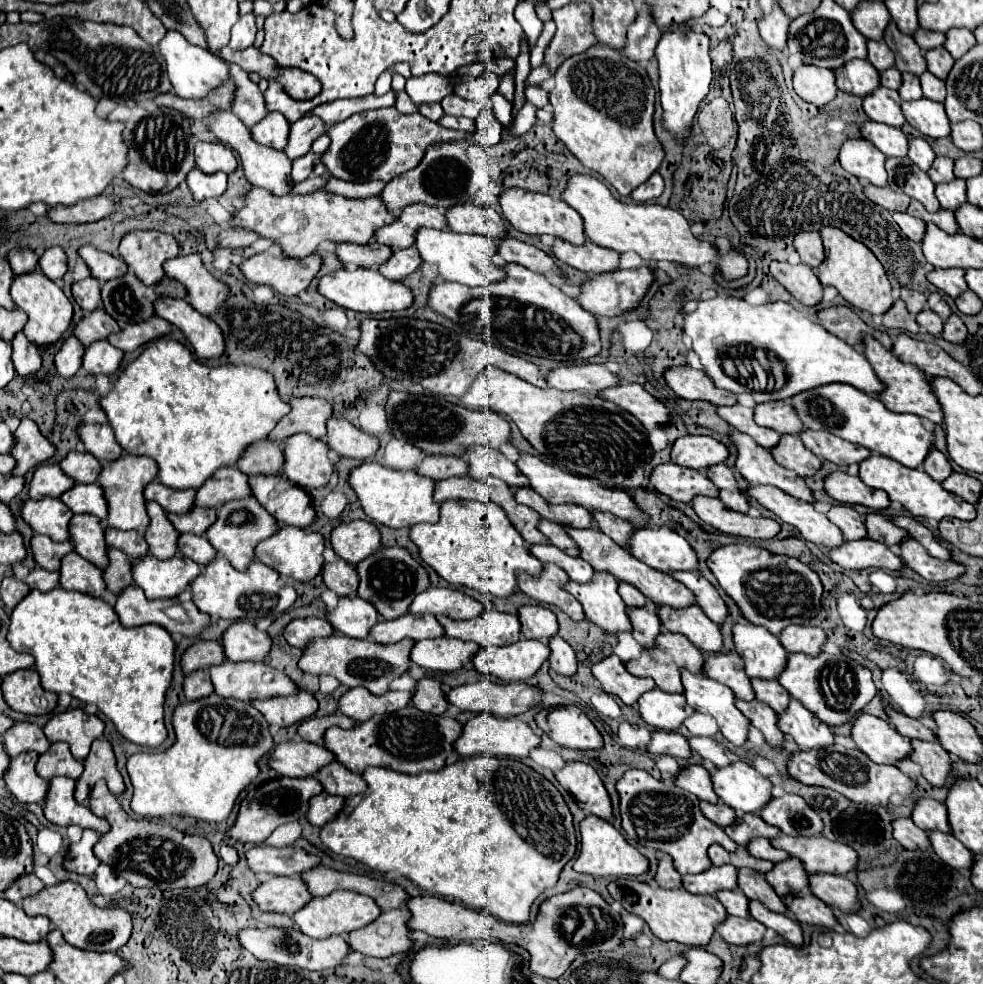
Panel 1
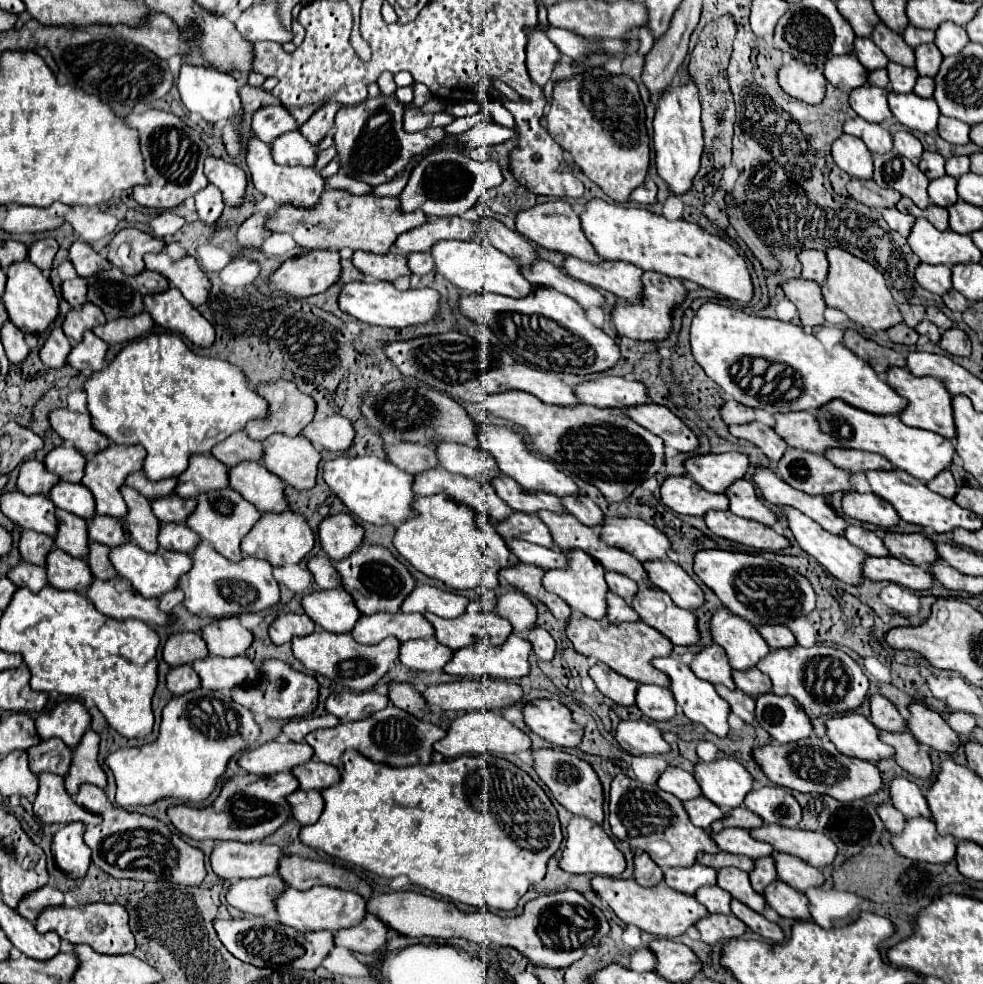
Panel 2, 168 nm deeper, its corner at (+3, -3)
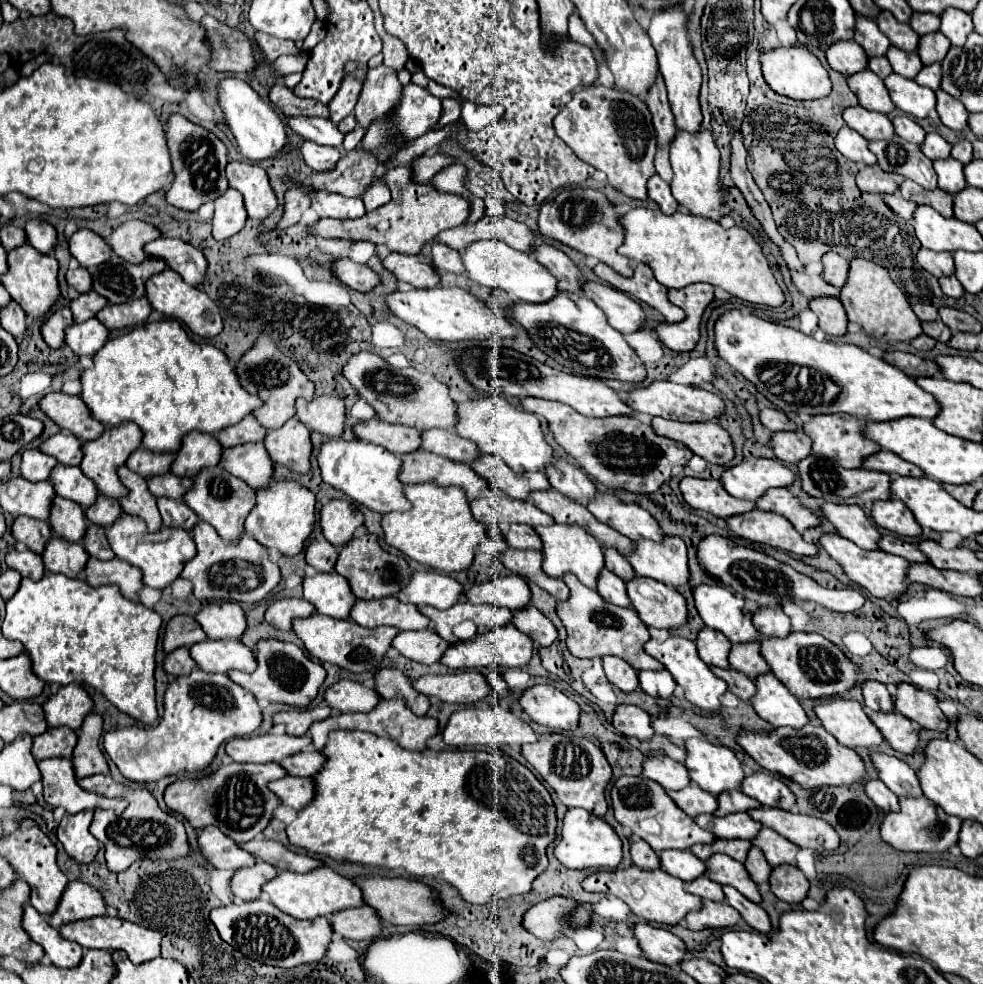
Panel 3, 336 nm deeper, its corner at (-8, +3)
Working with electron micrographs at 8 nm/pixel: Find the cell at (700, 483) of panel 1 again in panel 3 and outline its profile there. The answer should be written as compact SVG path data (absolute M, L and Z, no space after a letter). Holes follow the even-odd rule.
M684 477L680 481L680 491L684 501L692 509L708 511L716 517L728 519L734 513L746 513L754 509L752 501L736 499L726 493L726 489L716 479L700 479L700 477Z

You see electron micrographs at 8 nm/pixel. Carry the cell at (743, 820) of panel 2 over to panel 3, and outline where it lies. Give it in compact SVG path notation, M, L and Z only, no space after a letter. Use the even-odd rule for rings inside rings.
M742 791L736 793L720 793L718 797L718 809L716 809L716 817L726 817L732 813L742 813L748 809L756 809L760 807L758 801L754 801L752 797L746 797Z

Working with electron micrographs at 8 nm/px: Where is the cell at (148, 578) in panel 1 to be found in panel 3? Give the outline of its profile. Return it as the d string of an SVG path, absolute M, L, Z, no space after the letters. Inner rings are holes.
M126 513L116 525L112 525L110 531L106 531L106 535L116 557L138 567L144 575L144 585L156 589L166 589L174 579L180 577L184 565L196 557L196 545L190 533L182 529L166 529L166 527L162 527L158 533L148 533L144 521Z

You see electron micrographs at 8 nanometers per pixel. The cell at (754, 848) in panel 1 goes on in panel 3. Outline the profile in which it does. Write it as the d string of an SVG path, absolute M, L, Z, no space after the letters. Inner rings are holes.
M734 813L728 817L700 815L700 817L696 817L696 823L700 827L704 827L706 831L714 833L718 839L754 841L762 829L762 825L758 821L752 821L752 817L748 813Z

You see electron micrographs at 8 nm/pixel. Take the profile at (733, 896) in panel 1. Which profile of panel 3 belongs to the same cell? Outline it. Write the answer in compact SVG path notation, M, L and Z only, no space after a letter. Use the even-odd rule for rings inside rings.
M698 877L696 881L688 883L688 891L692 891L694 895L702 897L702 899L710 899L710 901L724 901L724 891L722 891L722 885L708 879L708 877Z

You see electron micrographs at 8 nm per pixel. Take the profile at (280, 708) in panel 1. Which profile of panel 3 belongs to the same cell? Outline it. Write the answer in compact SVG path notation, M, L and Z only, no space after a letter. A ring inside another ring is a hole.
M264 639L256 647L256 659L258 667L254 673L246 675L240 671L232 671L230 679L250 691L260 703L286 703L290 707L308 707L316 695L320 685L326 679L326 671L320 663L314 663L304 655L304 651L292 643L276 641L276 639Z

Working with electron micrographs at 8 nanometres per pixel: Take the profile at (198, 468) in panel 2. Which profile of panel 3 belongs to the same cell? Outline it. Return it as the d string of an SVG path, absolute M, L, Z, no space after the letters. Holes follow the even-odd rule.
M192 433L192 437L184 437L184 449L176 455L172 463L172 473L178 477L196 477L202 469L212 469L220 463L222 445L216 437L208 437L206 433Z

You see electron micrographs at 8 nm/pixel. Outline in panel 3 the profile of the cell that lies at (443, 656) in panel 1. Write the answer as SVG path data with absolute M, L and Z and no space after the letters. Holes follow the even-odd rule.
M424 629L424 631L400 631L394 637L392 647L412 661L432 665L442 659L450 643L444 641L434 629Z

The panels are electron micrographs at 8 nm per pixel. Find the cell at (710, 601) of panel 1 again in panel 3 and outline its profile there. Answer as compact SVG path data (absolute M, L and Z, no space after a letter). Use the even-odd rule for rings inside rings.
M664 537L662 543L638 541L636 551L628 561L640 577L658 579L674 589L680 589L690 581L686 545L680 537Z

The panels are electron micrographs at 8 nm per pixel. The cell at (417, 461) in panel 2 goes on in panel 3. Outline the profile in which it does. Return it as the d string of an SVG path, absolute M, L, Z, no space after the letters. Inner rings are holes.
M372 419L366 423L354 425L354 433L360 439L364 439L364 441L368 439L370 443L382 445L396 455L414 453L422 447L422 433L418 433L418 429L404 427L404 425L390 425L380 419Z

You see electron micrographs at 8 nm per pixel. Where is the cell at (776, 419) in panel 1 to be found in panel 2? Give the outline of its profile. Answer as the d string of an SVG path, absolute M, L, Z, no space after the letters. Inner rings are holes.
M809 411L777 413L775 419L777 419L775 431L787 441L789 447L809 451L809 453L819 453L819 455L823 455L827 449L833 447L845 447L837 443L837 439L833 439L831 435L825 435L815 415Z

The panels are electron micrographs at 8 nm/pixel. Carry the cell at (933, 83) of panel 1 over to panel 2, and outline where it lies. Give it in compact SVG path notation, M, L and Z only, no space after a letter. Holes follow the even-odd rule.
M919 77L913 93L919 97L933 97L933 89L935 89L935 83L931 77Z

